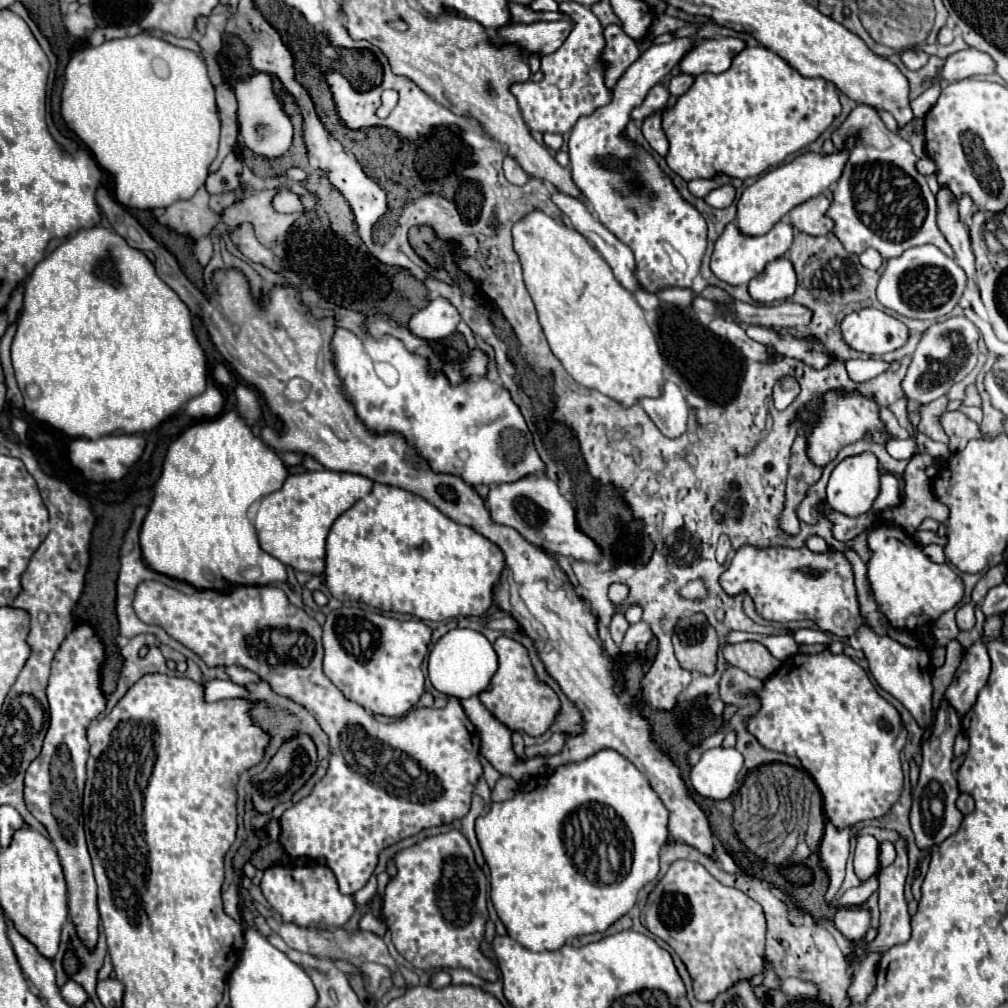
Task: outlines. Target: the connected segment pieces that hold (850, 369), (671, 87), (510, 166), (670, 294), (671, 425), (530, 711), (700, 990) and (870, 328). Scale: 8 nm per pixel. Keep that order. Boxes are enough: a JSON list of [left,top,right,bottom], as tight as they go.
[[846,359,888,383],[668,73,694,97],[504,157,530,185],[658,287,694,307],[640,381,690,439],[480,637,560,737],[642,861,766,1001],[840,307,908,355]]

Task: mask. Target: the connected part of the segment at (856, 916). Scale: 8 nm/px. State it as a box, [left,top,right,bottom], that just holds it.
[834,907,870,945]

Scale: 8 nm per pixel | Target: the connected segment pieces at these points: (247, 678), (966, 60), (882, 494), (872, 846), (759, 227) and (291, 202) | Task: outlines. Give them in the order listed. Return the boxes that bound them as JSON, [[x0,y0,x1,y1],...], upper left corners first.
[[224,667,260,683],[938,49,994,83],[874,473,900,511],[854,835,880,881],[736,137,854,237],[274,191,302,213]]

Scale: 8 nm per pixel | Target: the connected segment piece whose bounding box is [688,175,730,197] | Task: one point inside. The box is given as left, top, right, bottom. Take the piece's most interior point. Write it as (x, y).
(700, 187)

